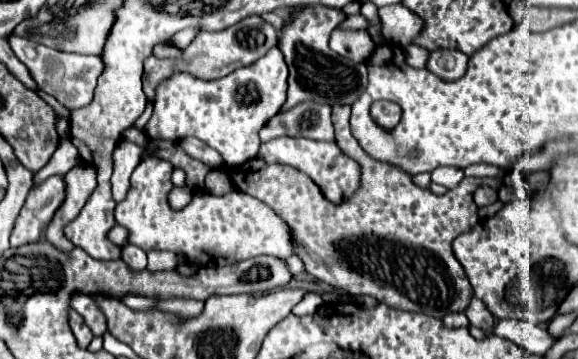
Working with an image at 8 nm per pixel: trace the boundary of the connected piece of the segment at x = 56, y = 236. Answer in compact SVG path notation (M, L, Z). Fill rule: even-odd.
M78 163L76 167L72 167L64 175L64 183L66 183L66 199L60 205L60 209L56 211L56 215L52 217L50 225L46 227L44 237L48 241L52 241L52 245L56 245L58 249L70 251L74 245L64 237L62 227L68 225L70 221L74 221L80 215L88 197L92 195L94 187L96 187L94 167L88 165L88 163Z

